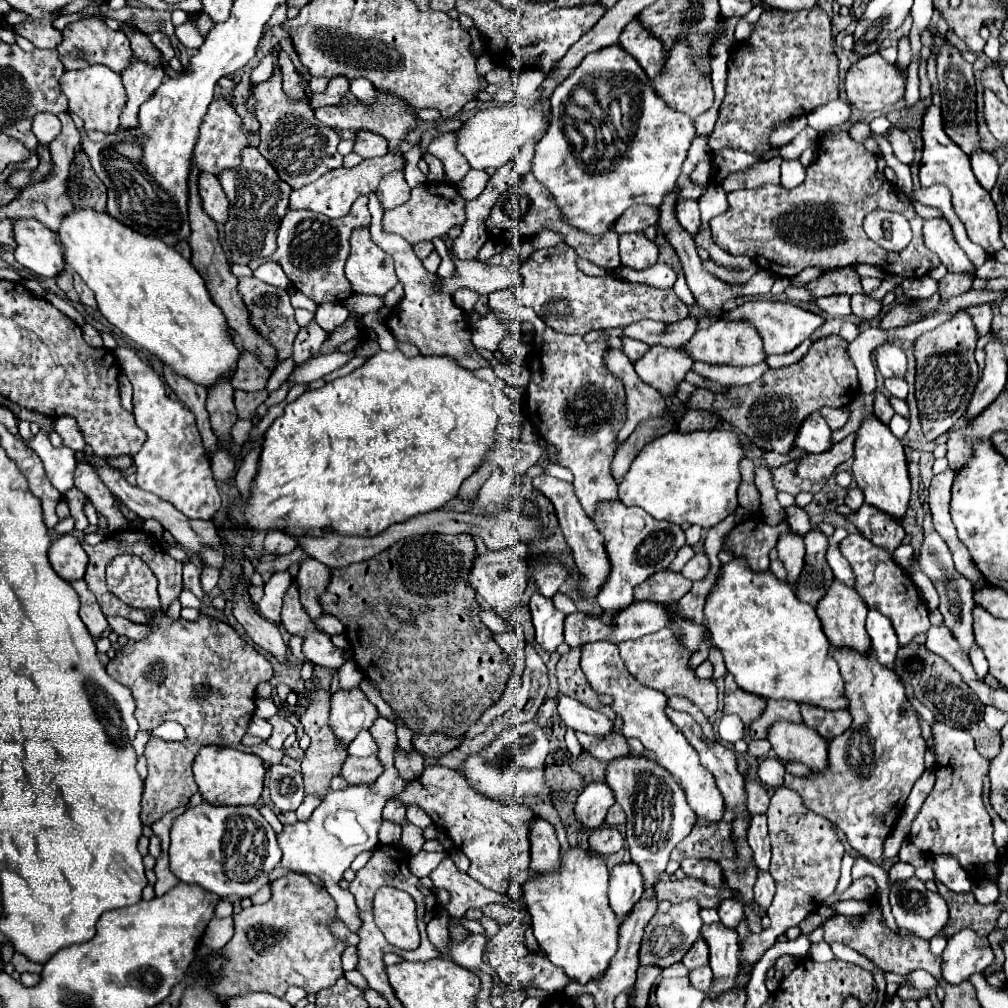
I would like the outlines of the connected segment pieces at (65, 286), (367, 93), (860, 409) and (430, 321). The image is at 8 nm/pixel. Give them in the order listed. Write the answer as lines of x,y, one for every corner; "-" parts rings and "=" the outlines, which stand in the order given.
62,270
62,272
56,276
56,284
58,284
58,288
66,294
68,300
78,302
78,294
76,294
74,288
72,288
72,272
70,272
70,270
=
352,80
350,90
364,104
372,104
376,100
376,92
374,92
370,80
=
868,394
868,396
858,396
858,398
850,404
850,420
848,420
848,424
846,424
842,430
838,430
838,432
832,434
832,442
836,444
836,442
840,442
842,438
846,438
848,434
852,434
852,432
858,428
860,420
862,420
866,414
870,414
870,412
872,412
872,394
=
372,192
368,202
372,222
370,222
370,234
372,240
386,253
392,256
395,272
399,282
404,288
404,296
398,306
394,306
386,318
386,328
392,332
392,336
398,342
408,342
414,344
422,356
448,356
456,360
462,368
476,370
482,366
488,366
488,362
478,354
478,350
472,344
472,326
466,324
464,310
454,304
454,300
448,294
438,294
432,292
432,282
438,280
436,274
432,274
424,268
422,260
414,254
412,244
409,244
394,234
388,234
382,230
382,206
376,200
376,194

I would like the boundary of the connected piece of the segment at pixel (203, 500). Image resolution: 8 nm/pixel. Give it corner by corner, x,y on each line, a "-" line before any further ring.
116,348
114,354
134,388
136,424
148,434
148,440
134,456
138,488
156,494
178,510
184,510
184,514
190,518
210,520
212,514
220,508
220,496
192,412
186,410
182,402
176,404
168,400
162,378
148,364
144,364
134,350

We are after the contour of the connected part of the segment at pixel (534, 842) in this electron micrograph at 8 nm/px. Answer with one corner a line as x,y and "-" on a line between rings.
536,816
528,822
530,828
530,870
534,872
552,872
558,868
560,844
556,840
554,826

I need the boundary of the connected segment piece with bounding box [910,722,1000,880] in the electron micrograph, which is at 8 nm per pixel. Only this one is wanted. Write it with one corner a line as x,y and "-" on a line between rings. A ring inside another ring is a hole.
936,722
932,726
934,734
934,752
936,752
936,786
926,798
922,810
912,822
910,842
916,844
924,854
942,854
952,852
958,862
968,870
982,872
996,880
1000,874
1000,854
992,840
992,816
982,802
982,776
988,772
990,762
978,754
974,738
966,730
958,730
-
930,820
938,822
938,828
932,830

